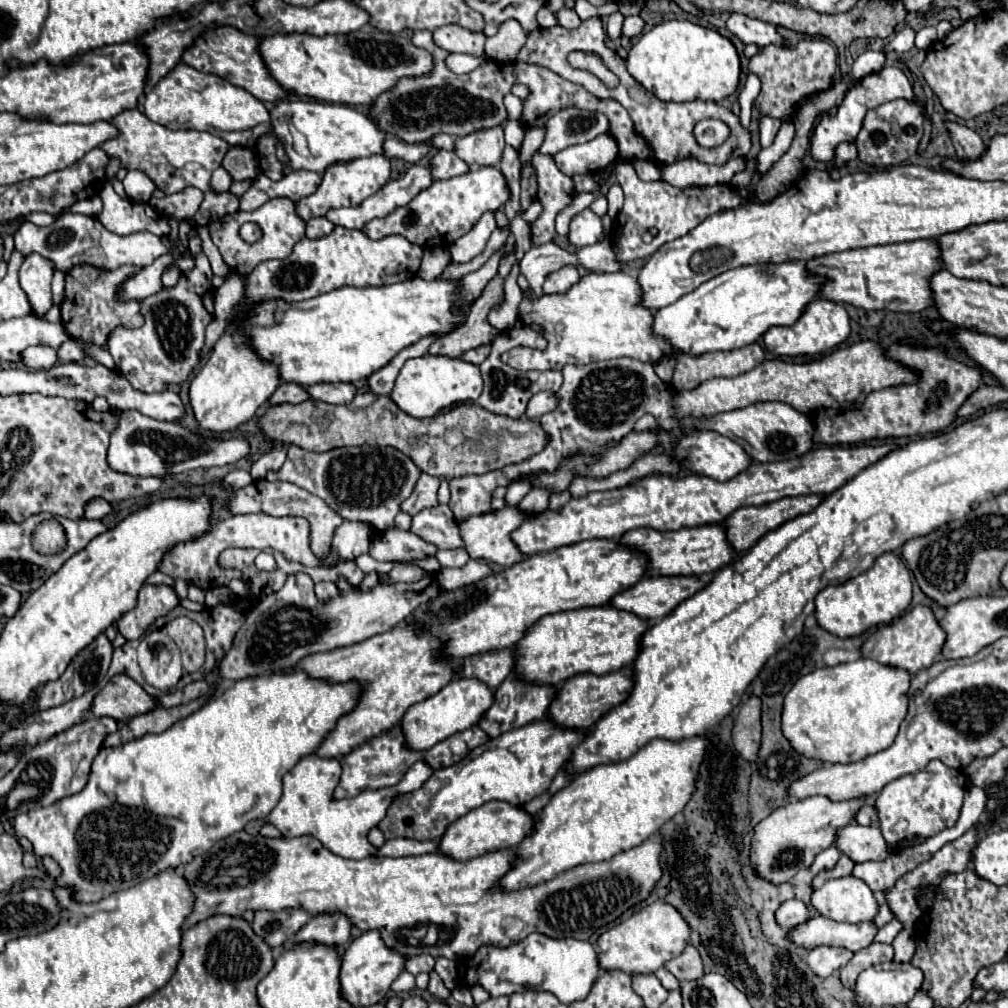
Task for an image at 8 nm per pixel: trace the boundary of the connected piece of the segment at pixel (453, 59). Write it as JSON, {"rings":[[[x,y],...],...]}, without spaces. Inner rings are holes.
{"rings":[[[451,54],[451,56],[447,58],[447,66],[449,66],[449,70],[453,70],[455,74],[467,74],[467,72],[475,70],[479,64],[483,64],[485,60],[489,60],[489,58],[487,58],[487,56],[475,58],[475,56],[469,56],[469,54]]]}

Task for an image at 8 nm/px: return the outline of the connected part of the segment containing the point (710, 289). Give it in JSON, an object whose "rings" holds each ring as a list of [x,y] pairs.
{"rings":[[[809,260],[785,264],[753,264],[723,272],[677,302],[655,312],[655,334],[685,354],[735,350],[757,342],[771,326],[793,326],[805,308],[819,298],[825,276],[809,272]]]}

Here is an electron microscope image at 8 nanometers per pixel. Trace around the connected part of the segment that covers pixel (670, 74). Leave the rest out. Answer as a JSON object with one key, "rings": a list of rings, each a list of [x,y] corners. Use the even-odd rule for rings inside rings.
{"rings":[[[671,20],[643,34],[627,54],[629,74],[663,102],[721,102],[739,86],[741,64],[735,46],[717,30],[689,20]]]}

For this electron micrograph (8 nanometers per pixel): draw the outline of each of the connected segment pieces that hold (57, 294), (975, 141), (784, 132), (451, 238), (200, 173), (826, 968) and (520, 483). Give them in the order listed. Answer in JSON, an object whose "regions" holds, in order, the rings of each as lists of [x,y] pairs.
{"regions":[[[[55,270],[53,274],[53,302],[55,304],[61,304],[63,300],[63,286],[65,286],[65,274]]],[[[947,124],[947,130],[953,138],[953,146],[959,152],[959,160],[969,162],[969,160],[979,160],[981,156],[985,156],[985,148],[987,144],[981,140],[981,136],[975,130],[969,130],[965,126],[959,124]]],[[[791,120],[783,122],[783,126],[781,126],[781,130],[779,130],[779,134],[777,134],[777,138],[775,138],[775,142],[773,142],[769,148],[761,148],[759,154],[753,158],[753,160],[755,160],[755,174],[767,176],[769,170],[771,170],[771,168],[781,160],[781,156],[789,150],[793,136],[795,136],[795,126],[793,126],[793,122],[791,122]]],[[[481,166],[463,176],[455,176],[449,180],[435,180],[431,188],[423,190],[417,198],[413,198],[407,206],[397,208],[393,214],[385,218],[371,220],[365,224],[365,236],[369,238],[385,238],[391,234],[399,234],[421,248],[443,246],[449,248],[457,238],[465,236],[485,212],[497,212],[511,200],[511,190],[507,186],[505,176],[495,166]]],[[[125,110],[119,116],[115,116],[111,122],[119,128],[119,136],[115,140],[103,142],[101,148],[109,154],[109,158],[117,158],[121,162],[121,168],[145,172],[157,184],[157,188],[163,190],[165,194],[181,192],[187,186],[195,186],[205,194],[205,200],[193,220],[197,226],[207,226],[213,220],[219,220],[221,216],[239,209],[239,198],[229,191],[215,193],[210,185],[213,170],[219,168],[219,162],[223,160],[225,152],[229,152],[231,148],[229,142],[209,132],[169,130],[149,120],[139,110]]],[[[817,946],[809,950],[807,954],[807,964],[811,970],[819,976],[829,976],[835,970],[843,968],[849,960],[853,958],[853,952],[847,948],[833,948],[833,946]]],[[[521,478],[521,480],[515,480],[507,486],[507,494],[505,494],[505,502],[509,506],[519,506],[519,502],[523,500],[523,496],[531,490],[531,484],[527,478]]]]}

